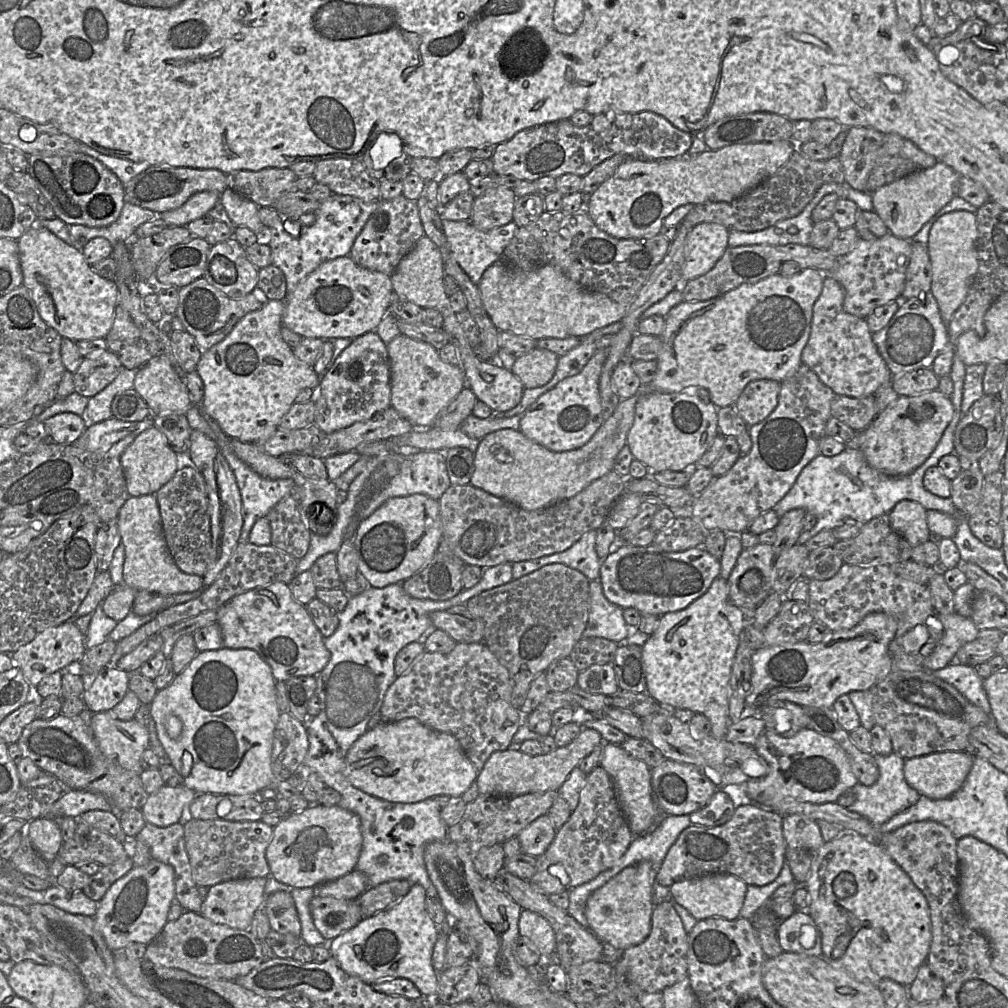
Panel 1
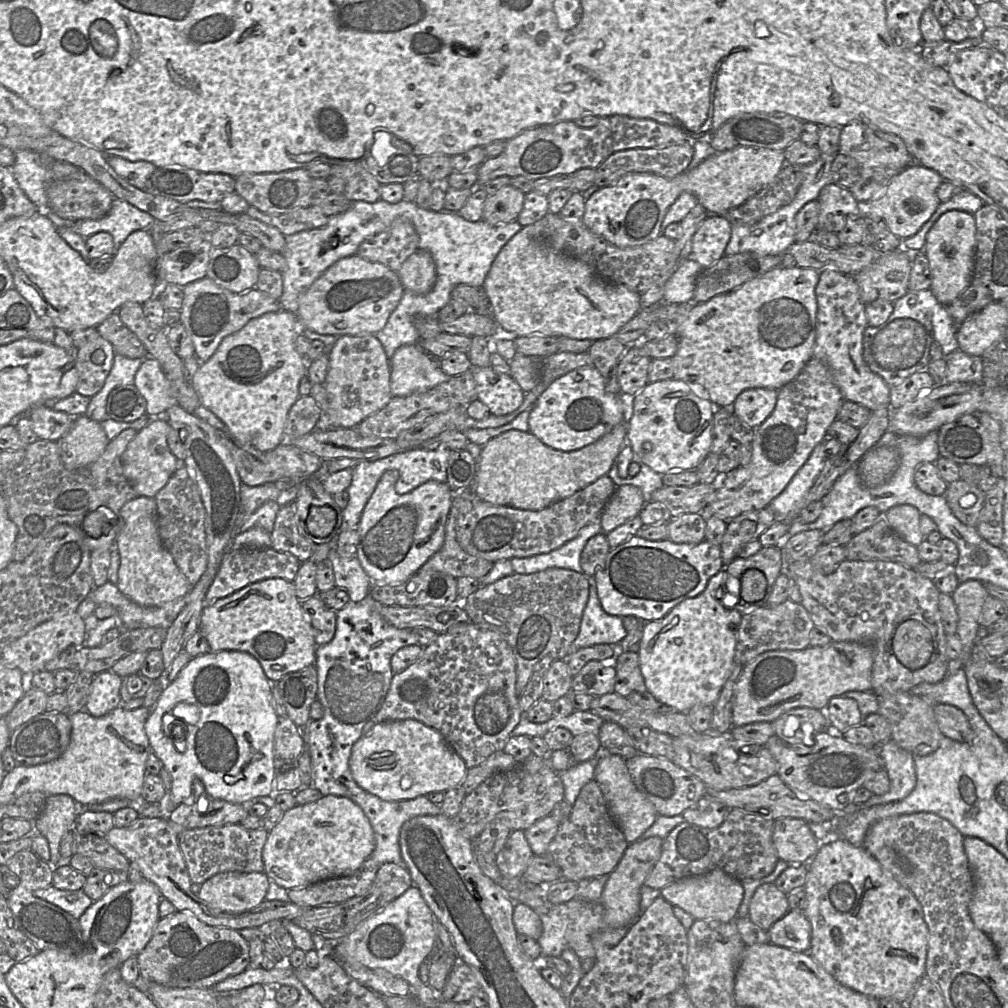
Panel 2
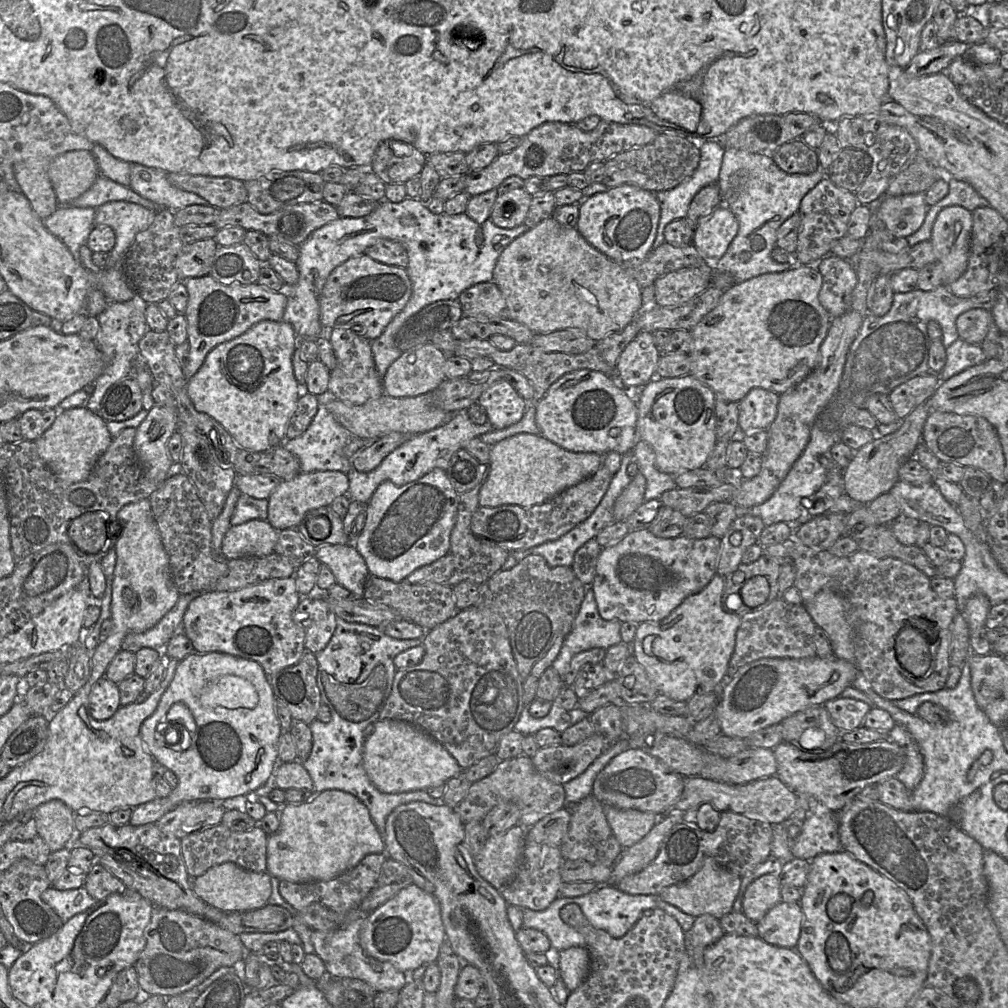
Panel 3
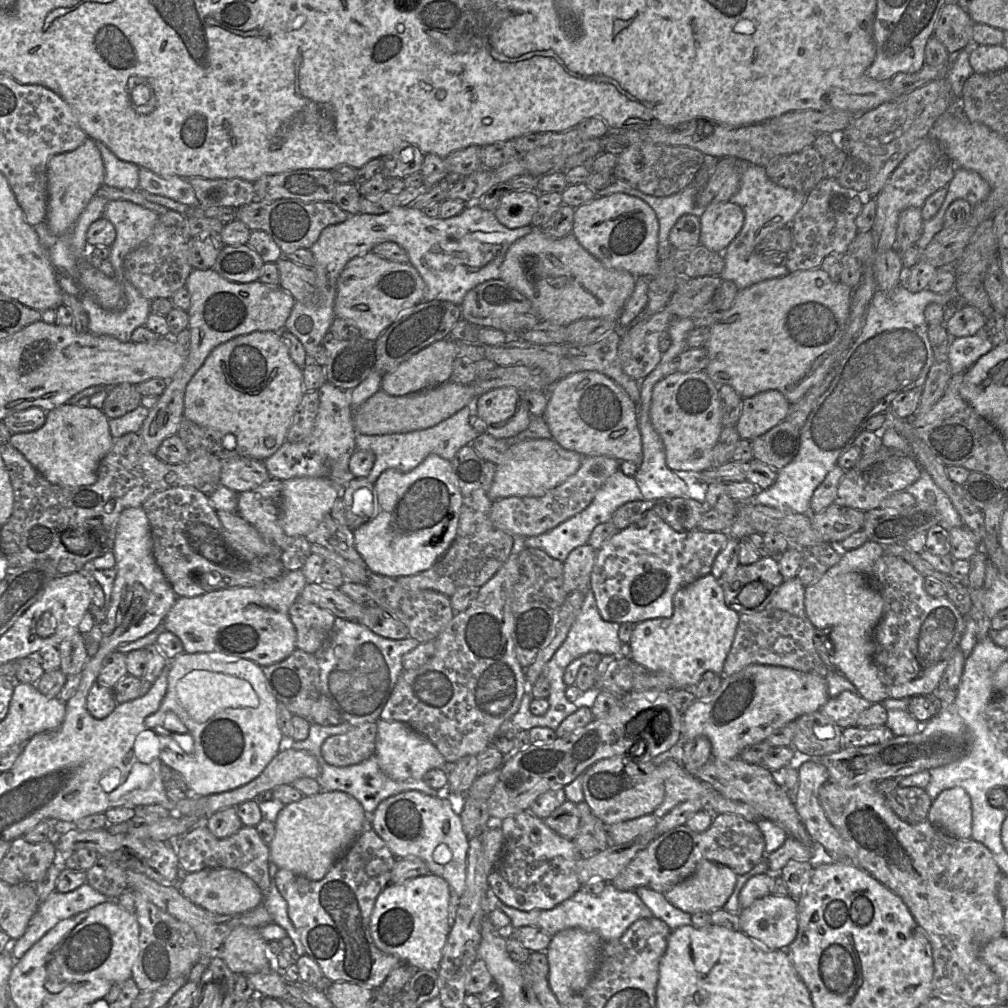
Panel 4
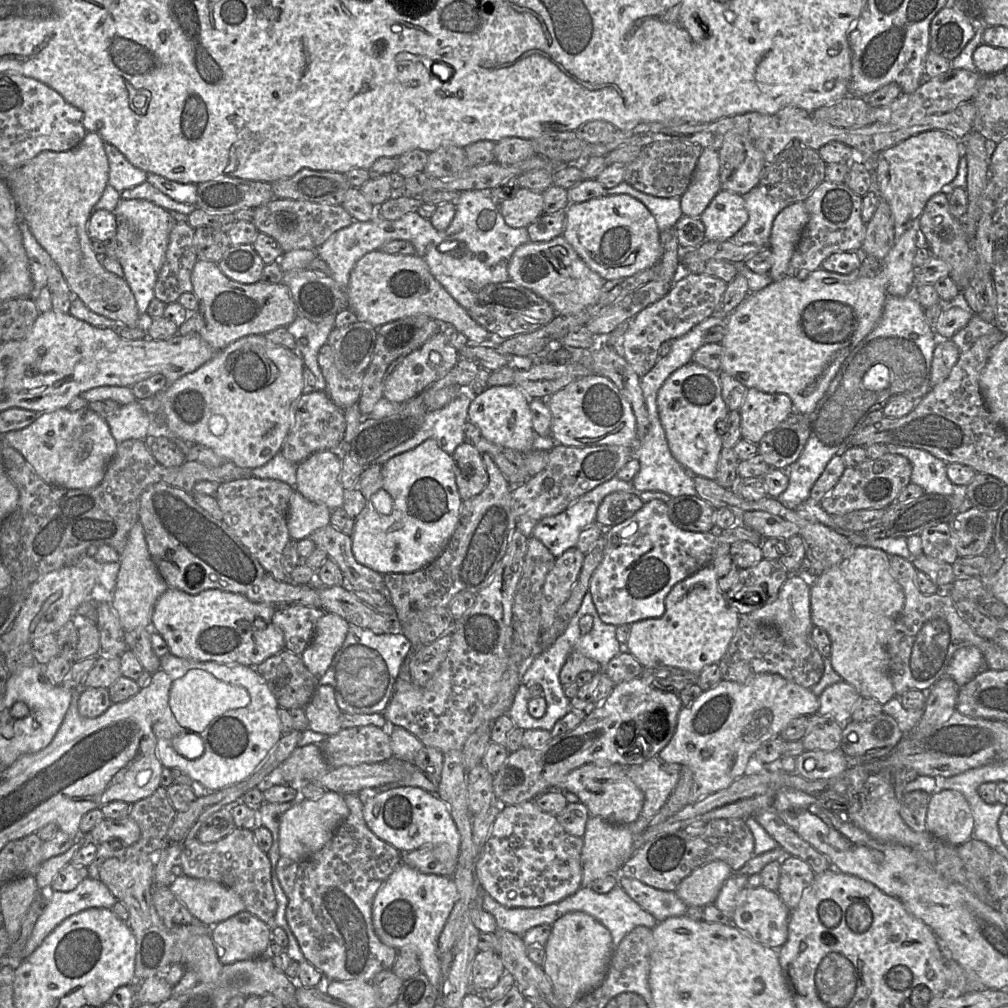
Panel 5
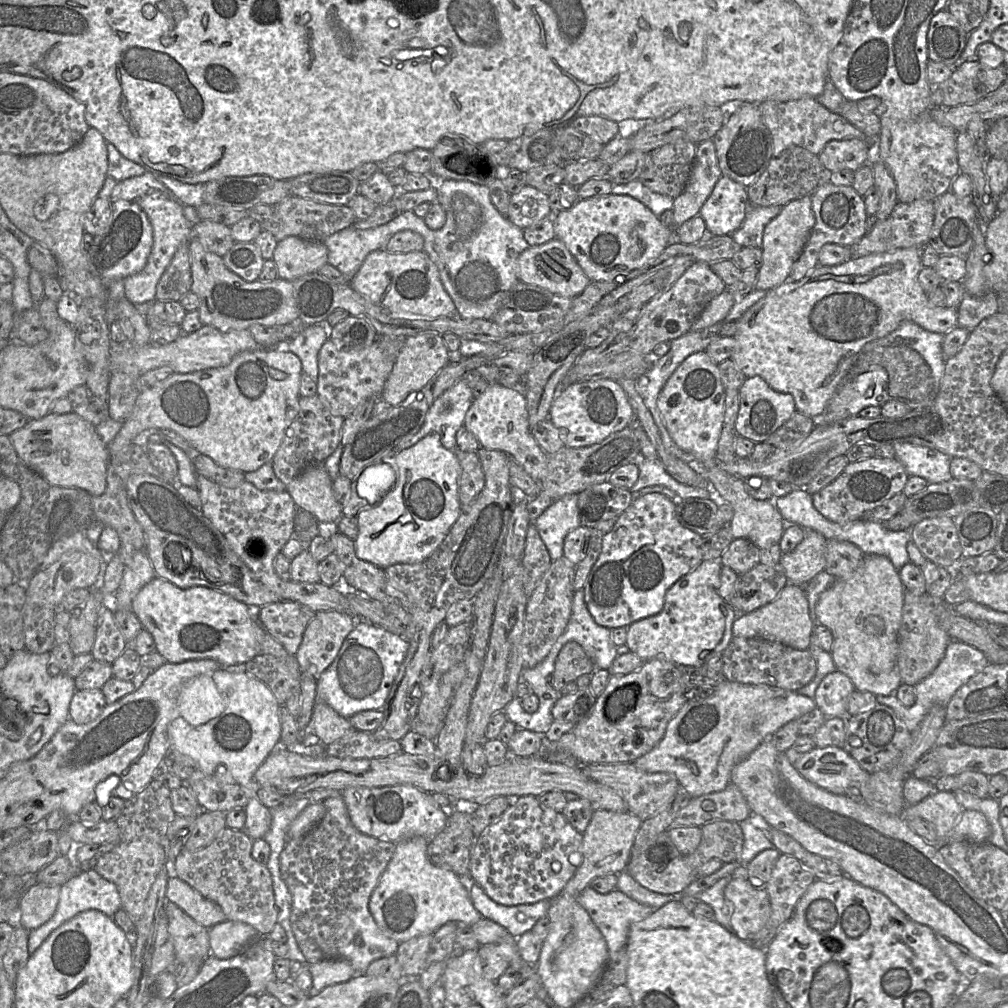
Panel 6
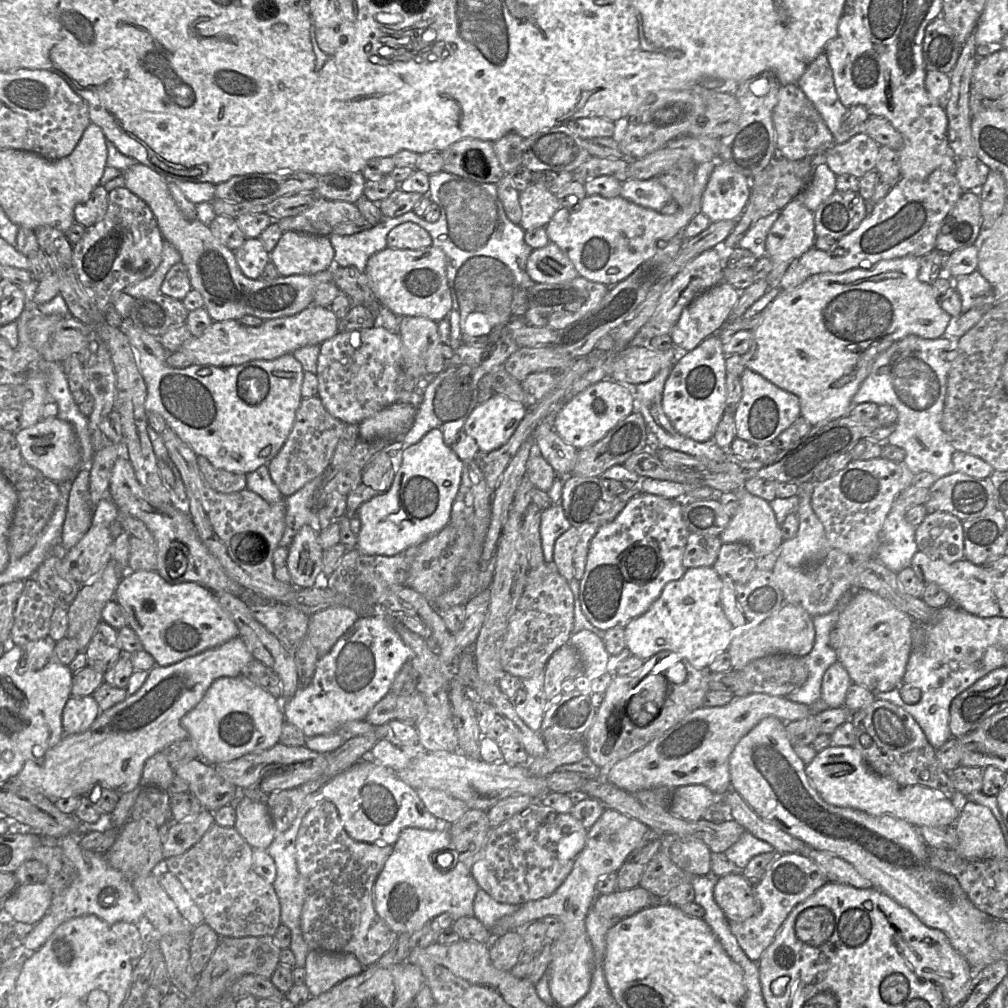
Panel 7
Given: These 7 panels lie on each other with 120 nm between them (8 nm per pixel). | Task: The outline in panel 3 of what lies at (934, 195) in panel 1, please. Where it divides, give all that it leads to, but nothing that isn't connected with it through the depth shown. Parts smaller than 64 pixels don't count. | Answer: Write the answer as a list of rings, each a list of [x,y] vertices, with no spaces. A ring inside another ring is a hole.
[[[925,193],[883,196],[873,207],[876,219],[894,236],[909,237],[923,225],[929,206]]]

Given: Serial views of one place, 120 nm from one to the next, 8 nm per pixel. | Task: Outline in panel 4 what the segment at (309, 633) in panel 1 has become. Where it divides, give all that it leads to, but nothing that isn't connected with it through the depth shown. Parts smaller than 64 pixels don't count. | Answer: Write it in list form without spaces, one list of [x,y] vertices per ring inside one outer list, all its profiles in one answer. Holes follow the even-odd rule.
[[[294,570],[275,580],[267,580],[264,585],[219,589],[195,597],[178,597],[164,617],[163,626],[180,638],[184,652],[244,658],[265,667],[284,660],[296,649],[297,633],[289,618],[289,608],[299,600],[306,584],[302,570]]]

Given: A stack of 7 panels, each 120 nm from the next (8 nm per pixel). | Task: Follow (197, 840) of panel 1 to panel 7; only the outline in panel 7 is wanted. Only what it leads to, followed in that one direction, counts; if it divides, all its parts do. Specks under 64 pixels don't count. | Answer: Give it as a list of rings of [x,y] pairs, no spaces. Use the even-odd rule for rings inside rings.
[[[213,824],[201,840],[182,855],[165,859],[169,871],[183,884],[206,922],[220,937],[273,936],[280,920],[280,904],[273,885],[253,870],[253,848],[235,828]]]

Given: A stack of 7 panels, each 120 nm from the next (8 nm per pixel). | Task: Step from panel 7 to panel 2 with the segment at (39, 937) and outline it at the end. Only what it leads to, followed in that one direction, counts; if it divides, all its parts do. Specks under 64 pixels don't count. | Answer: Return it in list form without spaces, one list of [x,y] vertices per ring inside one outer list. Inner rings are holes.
[[[49,886],[36,890],[34,896],[58,906],[75,919],[79,919],[94,903],[84,893],[83,889],[70,891],[59,890],[53,886]]]

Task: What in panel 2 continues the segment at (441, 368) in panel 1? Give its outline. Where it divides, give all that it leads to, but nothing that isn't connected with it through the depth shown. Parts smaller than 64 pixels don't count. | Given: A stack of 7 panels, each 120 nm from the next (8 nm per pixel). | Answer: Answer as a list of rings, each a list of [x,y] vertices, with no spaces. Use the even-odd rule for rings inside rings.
[[[418,344],[399,347],[390,359],[390,392],[394,397],[423,393],[450,379],[439,364],[439,359],[426,353]]]

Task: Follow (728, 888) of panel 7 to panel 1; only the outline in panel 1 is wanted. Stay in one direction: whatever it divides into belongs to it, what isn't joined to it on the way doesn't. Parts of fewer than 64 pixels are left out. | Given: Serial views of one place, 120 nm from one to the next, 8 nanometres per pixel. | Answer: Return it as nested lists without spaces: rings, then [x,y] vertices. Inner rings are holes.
[[[796,911],[791,917],[780,922],[777,929],[777,937],[782,949],[786,952],[804,953],[810,956],[823,956],[821,945],[821,933],[817,928],[816,942],[811,948],[806,948],[800,943],[801,929],[810,926],[813,929],[817,926],[807,912]]]

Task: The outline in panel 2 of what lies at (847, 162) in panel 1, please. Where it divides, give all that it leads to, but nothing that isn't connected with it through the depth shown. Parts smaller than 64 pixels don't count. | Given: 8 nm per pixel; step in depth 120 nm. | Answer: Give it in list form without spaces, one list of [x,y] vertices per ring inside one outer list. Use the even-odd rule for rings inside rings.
[[[851,122],[841,127],[839,153],[854,158],[860,166],[860,177],[849,188],[859,203],[866,203],[873,199],[885,189],[895,175],[914,162],[900,137],[862,122]]]

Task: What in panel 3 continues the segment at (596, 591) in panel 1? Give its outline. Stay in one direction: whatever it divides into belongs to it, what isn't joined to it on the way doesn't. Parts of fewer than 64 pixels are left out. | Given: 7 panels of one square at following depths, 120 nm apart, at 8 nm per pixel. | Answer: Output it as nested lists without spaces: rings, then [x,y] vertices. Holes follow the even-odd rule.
[[[587,587],[572,628],[551,667],[564,678],[576,654],[592,648],[608,649],[619,644],[622,642],[621,623],[619,620],[606,621],[601,618],[594,592],[591,587]]]

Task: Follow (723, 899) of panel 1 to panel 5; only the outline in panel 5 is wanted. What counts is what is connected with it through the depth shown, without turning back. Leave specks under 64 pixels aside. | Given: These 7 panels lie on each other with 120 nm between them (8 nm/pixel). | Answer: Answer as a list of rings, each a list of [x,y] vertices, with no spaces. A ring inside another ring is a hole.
[[[712,861],[694,869],[675,890],[689,907],[714,904],[722,886],[732,876],[732,870],[723,861]]]

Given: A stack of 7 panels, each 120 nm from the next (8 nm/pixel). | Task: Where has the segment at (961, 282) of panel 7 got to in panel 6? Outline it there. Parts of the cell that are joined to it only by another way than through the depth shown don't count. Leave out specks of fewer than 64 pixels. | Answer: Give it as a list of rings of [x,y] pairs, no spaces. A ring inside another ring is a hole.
[[[990,291],[982,297],[965,294],[957,307],[957,326],[971,332],[982,320],[997,311],[997,294],[994,291]]]

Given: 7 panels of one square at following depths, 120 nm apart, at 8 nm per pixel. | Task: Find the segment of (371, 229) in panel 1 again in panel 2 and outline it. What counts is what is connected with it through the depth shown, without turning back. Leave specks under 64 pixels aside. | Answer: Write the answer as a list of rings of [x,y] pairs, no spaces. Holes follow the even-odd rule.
[[[397,218],[384,231],[363,241],[357,255],[398,271],[405,260],[419,248],[419,236],[406,218]]]

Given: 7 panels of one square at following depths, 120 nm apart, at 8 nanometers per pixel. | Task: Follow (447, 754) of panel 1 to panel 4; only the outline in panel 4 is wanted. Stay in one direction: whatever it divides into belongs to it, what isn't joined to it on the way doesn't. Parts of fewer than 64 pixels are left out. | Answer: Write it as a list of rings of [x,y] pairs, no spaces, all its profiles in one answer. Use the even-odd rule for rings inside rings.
[[[378,719],[375,756],[380,769],[397,781],[423,779],[424,774],[433,768],[447,769],[448,763],[436,746],[424,735],[400,721]]]

